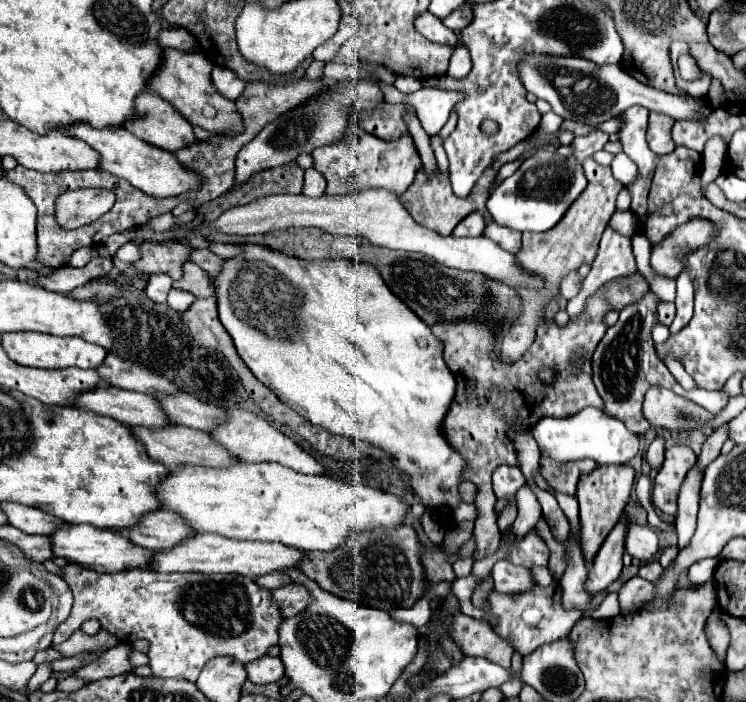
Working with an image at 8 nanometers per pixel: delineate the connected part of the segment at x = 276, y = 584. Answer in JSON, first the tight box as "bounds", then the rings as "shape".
{"bounds":[254,572,292,590],"shape":[[[270,572],[270,574],[266,574],[266,576],[258,576],[254,582],[256,582],[260,588],[276,590],[276,588],[282,588],[282,586],[290,584],[292,580],[290,580],[286,574],[282,574],[282,572]]]}

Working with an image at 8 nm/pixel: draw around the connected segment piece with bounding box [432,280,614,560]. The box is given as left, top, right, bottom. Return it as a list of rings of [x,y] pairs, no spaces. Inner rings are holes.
[[[488,280],[488,290],[492,294],[492,312],[488,316],[476,316],[476,320],[456,322],[456,324],[434,324],[434,336],[444,344],[444,360],[458,380],[458,390],[450,410],[442,422],[442,434],[446,442],[464,458],[466,466],[462,470],[462,482],[472,482],[478,488],[476,508],[478,518],[474,526],[476,552],[474,558],[480,560],[500,546],[502,534],[496,526],[494,504],[496,496],[492,492],[492,472],[502,466],[516,466],[516,452],[508,440],[508,424],[514,420],[522,430],[530,430],[540,416],[564,418],[580,412],[586,406],[602,408],[602,400],[592,384],[590,358],[608,326],[604,316],[612,312],[612,304],[604,298],[606,288],[600,288],[586,304],[586,312],[578,320],[570,320],[568,326],[558,326],[554,322],[540,322],[534,344],[516,364],[502,364],[494,358],[494,332],[500,324],[508,324],[520,306],[520,296],[498,282]],[[540,366],[550,366],[556,374],[552,384],[538,384],[536,372]]]

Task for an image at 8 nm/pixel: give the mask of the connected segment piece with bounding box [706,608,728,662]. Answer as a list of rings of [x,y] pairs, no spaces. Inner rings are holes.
[[[718,608],[710,614],[706,622],[706,638],[710,642],[710,648],[716,652],[718,660],[724,662],[724,640],[728,640],[728,630],[720,624],[720,620],[716,620],[716,612]]]

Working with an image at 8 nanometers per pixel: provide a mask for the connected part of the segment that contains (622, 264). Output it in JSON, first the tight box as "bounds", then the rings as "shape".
{"bounds":[566,226,636,319],"shape":[[[608,226],[602,234],[598,256],[592,262],[592,270],[586,276],[584,290],[567,303],[566,312],[570,319],[575,319],[583,314],[586,300],[600,286],[604,286],[606,282],[610,282],[614,278],[628,276],[634,272],[636,272],[636,262],[634,262],[630,238],[618,234],[614,228]]]}

